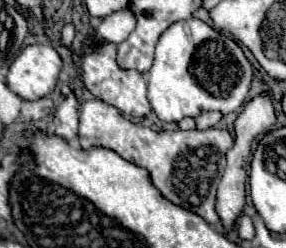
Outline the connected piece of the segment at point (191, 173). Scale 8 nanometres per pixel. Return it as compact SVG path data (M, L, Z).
M89 99L79 105L79 143L83 151L91 147L105 147L121 155L125 161L147 169L151 183L167 201L203 217L209 225L219 223L215 213L215 191L225 169L225 153L233 147L233 137L227 129L155 131L151 127L131 123L113 105Z

